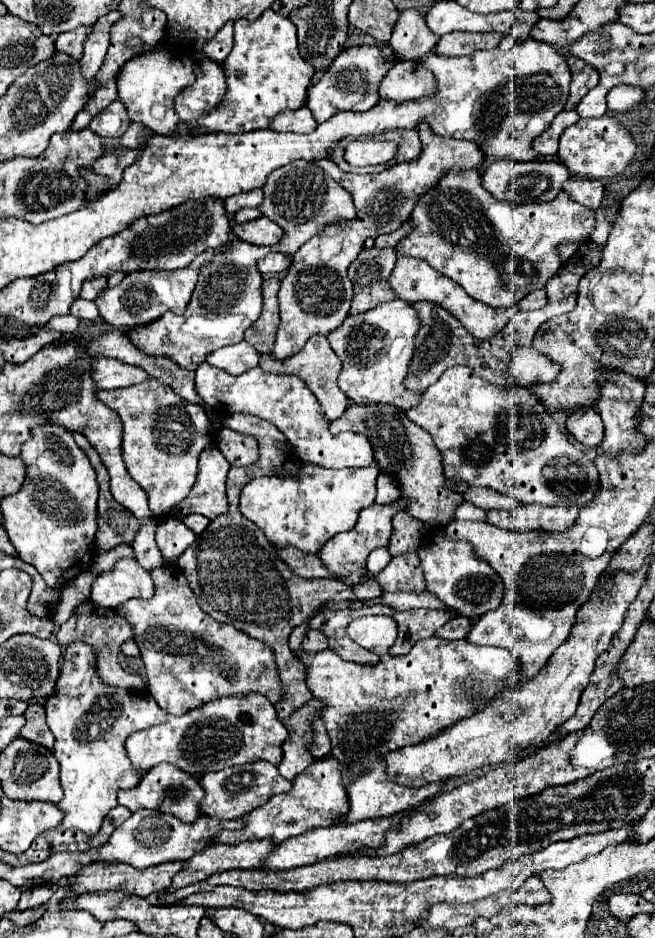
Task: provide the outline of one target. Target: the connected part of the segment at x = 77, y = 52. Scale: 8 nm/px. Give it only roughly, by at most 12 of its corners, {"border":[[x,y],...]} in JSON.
{"border":[[76,28],[56,38],[56,50],[82,58],[90,28]]}

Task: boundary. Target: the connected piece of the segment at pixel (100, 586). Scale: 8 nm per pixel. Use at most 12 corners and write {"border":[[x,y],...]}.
{"border":[[122,558],[92,584],[90,600],[118,608],[152,598],[150,572]]}

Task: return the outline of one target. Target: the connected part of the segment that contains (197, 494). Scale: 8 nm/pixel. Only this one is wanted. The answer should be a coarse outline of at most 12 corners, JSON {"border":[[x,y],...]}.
{"border":[[212,443],[198,462],[194,488],[174,508],[214,520],[228,512],[230,462]]}

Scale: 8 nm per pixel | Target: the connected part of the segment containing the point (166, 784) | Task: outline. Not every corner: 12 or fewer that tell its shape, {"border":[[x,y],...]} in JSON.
{"border":[[158,764],[132,790],[130,812],[150,808],[198,820],[204,792],[174,764]]}

